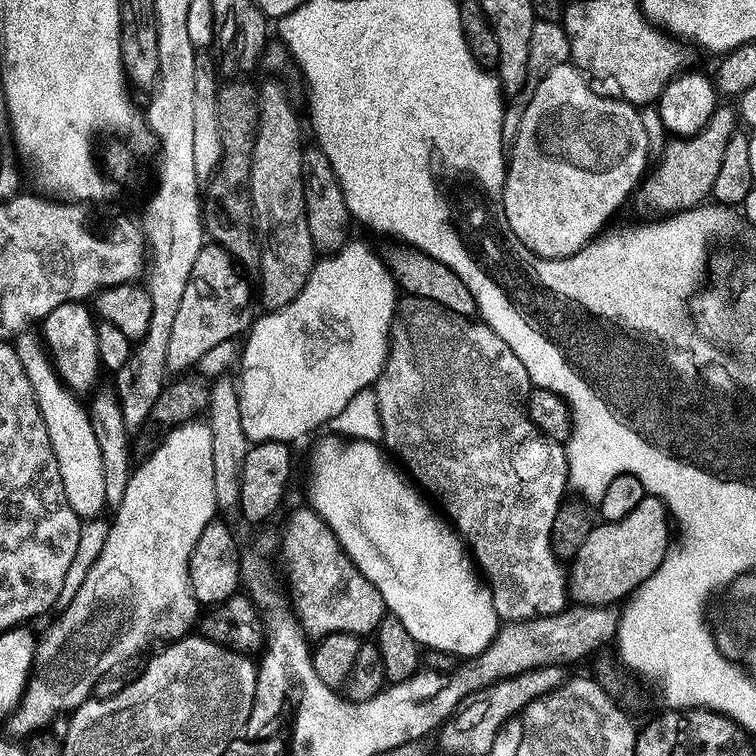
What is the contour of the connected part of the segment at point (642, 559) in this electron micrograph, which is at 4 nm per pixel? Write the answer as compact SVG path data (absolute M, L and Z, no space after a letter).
M645 494L626 518L618 518L618 522L606 520L593 526L570 561L572 569L569 567L566 572L566 587L571 599L580 606L612 606L615 600L620 602L632 595L658 566L662 566L667 556L670 547L668 520L670 524L667 504L658 496Z

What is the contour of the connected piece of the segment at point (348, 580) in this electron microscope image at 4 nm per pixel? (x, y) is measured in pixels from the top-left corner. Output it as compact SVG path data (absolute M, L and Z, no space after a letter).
M303 506L304 508L296 508L288 516L288 521L284 524L284 533L278 536L278 554L280 552L280 560L288 567L288 580L292 583L292 594L290 593L290 607L297 620L300 621L300 627L304 629L305 633L312 638L323 638L334 634L335 632L352 632L353 630L360 630L356 628L369 628L375 630L379 627L381 620L386 615L384 607L384 599L382 594L378 594L378 590L371 584L368 579L358 570L358 566L354 566L354 562L344 552L344 548L338 542L338 538L330 530L330 526L325 523L323 519L313 512L311 507Z

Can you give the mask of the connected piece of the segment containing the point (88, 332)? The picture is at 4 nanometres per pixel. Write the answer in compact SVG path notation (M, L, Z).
M67 300L62 306L51 310L42 321L42 339L48 355L52 358L52 365L55 366L60 379L77 394L85 394L84 392L88 391L91 393L97 387L96 379L99 378L100 372L102 373L97 325L93 309L79 300Z

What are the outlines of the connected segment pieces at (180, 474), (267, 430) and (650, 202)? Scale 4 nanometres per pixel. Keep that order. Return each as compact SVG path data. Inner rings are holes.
M189 422L169 427L164 441L141 462L126 486L125 498L111 517L108 537L102 546L102 554L90 566L82 586L71 593L64 613L39 637L36 659L28 686L20 699L20 706L8 717L7 735L12 738L27 738L34 732L49 727L48 724L59 712L71 714L93 695L92 687L107 672L136 656L152 639L178 640L189 635L188 628L197 623L198 605L192 597L190 586L190 556L198 534L214 519L218 509L214 488L214 450L211 449L211 430L207 423Z
M353 239L351 242L338 249L338 251L325 255L323 258L317 259L312 266L310 278L306 278L306 286L298 294L298 298L294 298L294 302L290 302L281 308L274 308L265 311L265 316L257 315L253 319L250 331L247 333L248 341L242 344L242 360L248 365L241 370L238 375L238 389L240 397L240 412L242 430L248 436L249 441L261 444L267 440L283 440L285 442L293 442L299 436L304 436L307 432L312 432L315 428L327 425L338 414L338 410L342 410L346 406L346 402L350 402L350 398L354 398L354 394L371 389L376 383L376 379L380 377L384 369L384 363L388 361L388 350L390 347L390 333L392 331L392 321L396 319L396 309L398 307L398 285L389 265L376 257L376 252L368 244Z
M717 107L708 119L708 124L693 136L669 139L660 161L655 161L654 167L647 173L638 196L644 199L648 208L653 208L656 214L671 214L683 212L685 208L697 207L712 196L712 187L718 172L722 167L723 156L732 136L737 135L738 112L735 107ZM656 168L656 169L655 169ZM644 188L644 189L643 189Z

